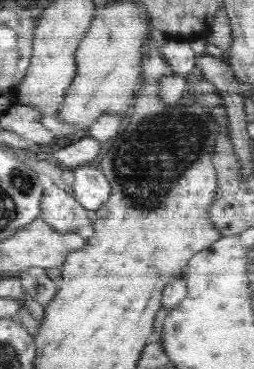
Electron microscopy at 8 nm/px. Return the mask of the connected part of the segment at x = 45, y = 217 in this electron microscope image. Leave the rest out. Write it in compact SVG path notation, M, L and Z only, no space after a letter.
M46 187L42 195L41 219L53 229L65 233L91 224L87 210L62 187Z

